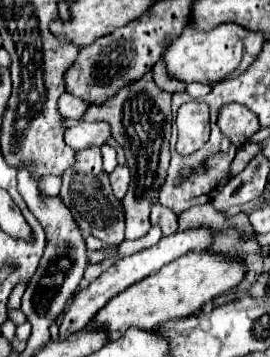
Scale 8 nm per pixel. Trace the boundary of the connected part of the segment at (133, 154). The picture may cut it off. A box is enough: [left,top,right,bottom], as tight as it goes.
[82,71,172,239]

